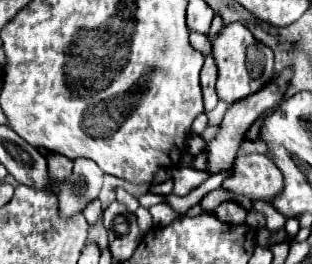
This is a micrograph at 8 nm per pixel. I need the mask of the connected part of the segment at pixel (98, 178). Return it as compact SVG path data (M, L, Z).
M75 159L73 177L59 189L59 203L63 217L71 217L75 211L83 211L85 203L95 199L103 185L103 171L91 159Z

